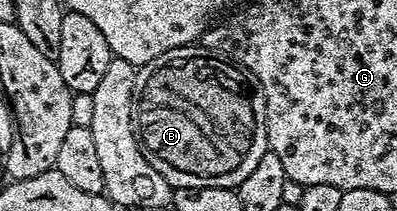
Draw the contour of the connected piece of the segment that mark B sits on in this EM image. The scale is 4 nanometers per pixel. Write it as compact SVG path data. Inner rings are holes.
M191 45L160 53L156 61L137 68L134 77L132 104L134 129L142 156L176 187L237 188L256 169L266 146L266 98L260 81L246 67L217 51L201 45Z

